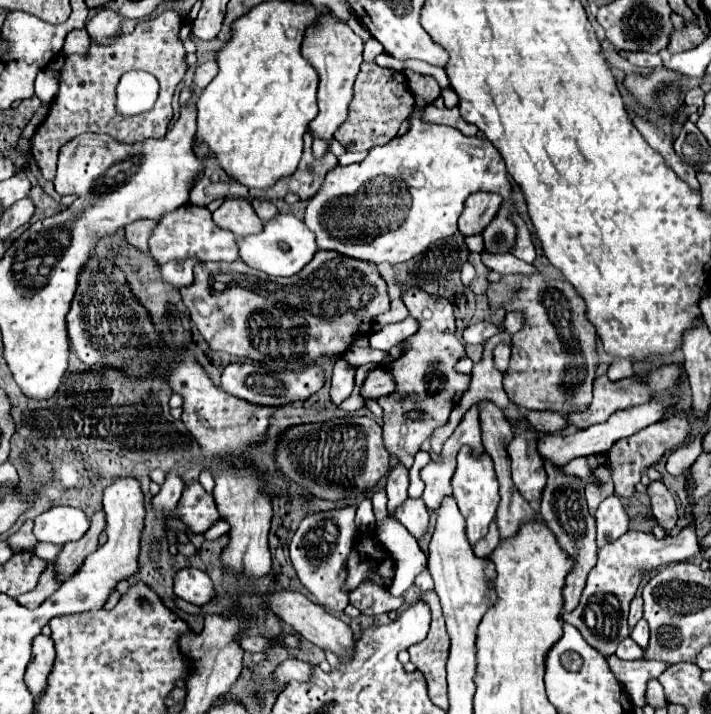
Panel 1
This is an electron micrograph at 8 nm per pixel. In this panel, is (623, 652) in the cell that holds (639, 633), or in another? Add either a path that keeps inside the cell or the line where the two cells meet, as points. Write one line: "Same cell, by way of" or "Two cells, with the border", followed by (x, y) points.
Two cells, with the border (629, 636), (632, 637), (633, 642), (636, 642), (637, 646), (642, 647), (643, 650)

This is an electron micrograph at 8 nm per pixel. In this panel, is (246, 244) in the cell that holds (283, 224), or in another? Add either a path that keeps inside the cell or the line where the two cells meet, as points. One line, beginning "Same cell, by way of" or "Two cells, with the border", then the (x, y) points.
Same cell, by way of (267, 237)

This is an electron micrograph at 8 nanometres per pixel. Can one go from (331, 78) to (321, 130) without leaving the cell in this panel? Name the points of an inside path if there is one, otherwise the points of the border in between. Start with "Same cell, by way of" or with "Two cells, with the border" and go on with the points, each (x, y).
Same cell, by way of (327, 119)

